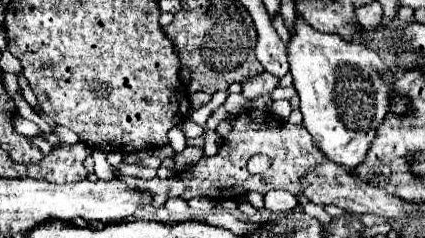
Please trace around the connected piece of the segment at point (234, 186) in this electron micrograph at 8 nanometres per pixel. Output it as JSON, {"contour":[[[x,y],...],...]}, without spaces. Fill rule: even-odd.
{"contour":[[[242,110],[240,114],[234,116],[232,130],[222,138],[222,144],[218,146],[218,154],[202,156],[202,160],[196,166],[184,172],[176,172],[168,180],[160,180],[160,178],[142,180],[131,176],[120,176],[120,180],[124,180],[124,184],[128,184],[131,188],[148,190],[152,194],[152,208],[164,206],[168,198],[192,200],[196,196],[206,196],[206,198],[226,200],[226,196],[236,198],[252,190],[258,194],[266,194],[268,190],[286,190],[298,198],[302,194],[302,178],[324,160],[326,160],[324,154],[316,150],[308,130],[304,130],[302,124],[294,126],[288,122],[278,122],[274,120],[272,112]],[[254,154],[264,154],[270,158],[270,168],[264,174],[252,176],[246,170],[246,162]]]}

